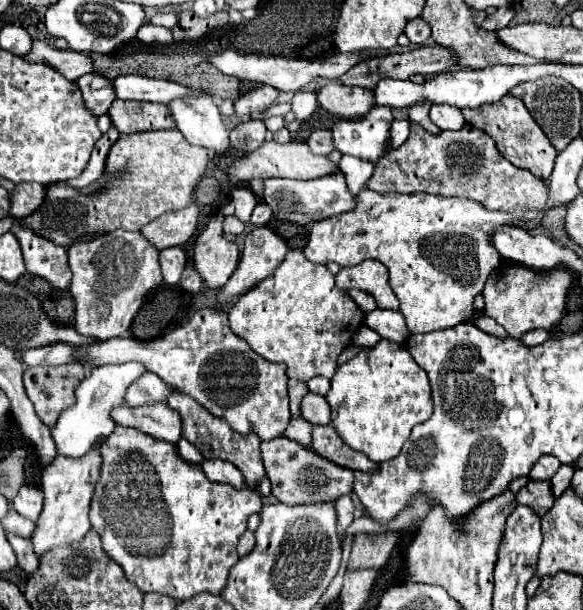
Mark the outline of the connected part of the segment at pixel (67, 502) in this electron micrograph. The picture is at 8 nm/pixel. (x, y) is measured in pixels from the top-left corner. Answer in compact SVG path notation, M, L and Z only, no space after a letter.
M104 438L98 440L98 444L94 444L94 448L90 448L90 452L86 452L86 456L80 456L74 460L70 460L68 456L56 454L56 458L50 462L50 466L44 468L44 474L42 474L44 510L36 522L38 528L30 538L34 544L34 552L38 556L42 556L46 550L50 550L54 546L78 542L90 530L88 512L90 512L90 502L94 496L96 482L100 476L100 468L102 468L102 454L100 454L102 442L104 442Z

